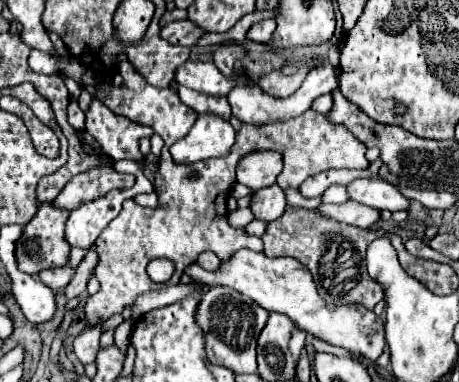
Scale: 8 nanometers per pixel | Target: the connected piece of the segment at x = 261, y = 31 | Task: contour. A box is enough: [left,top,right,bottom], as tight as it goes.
[248,20,276,42]

